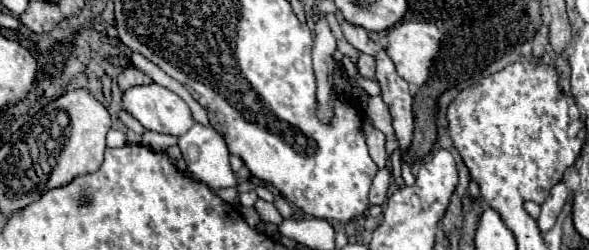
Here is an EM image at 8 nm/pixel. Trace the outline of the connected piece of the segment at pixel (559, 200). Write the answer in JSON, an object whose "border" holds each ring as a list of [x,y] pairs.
{"border":[[[559,182],[553,186],[549,198],[541,204],[541,216],[537,220],[541,232],[549,232],[555,226],[555,220],[561,214],[565,200],[567,200],[567,190],[565,190],[565,184]]]}

